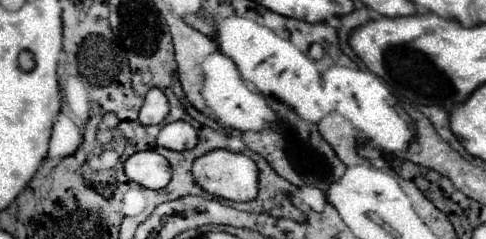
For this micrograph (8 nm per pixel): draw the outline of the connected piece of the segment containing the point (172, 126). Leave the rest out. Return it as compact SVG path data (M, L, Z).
M174 121L174 123L168 123L160 129L158 145L172 149L172 151L194 149L198 145L198 133L190 123Z

